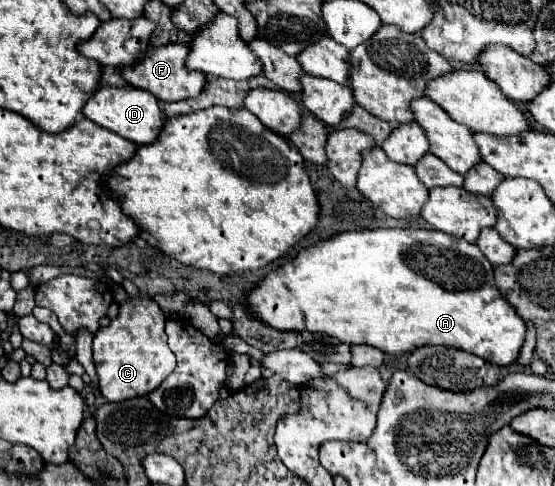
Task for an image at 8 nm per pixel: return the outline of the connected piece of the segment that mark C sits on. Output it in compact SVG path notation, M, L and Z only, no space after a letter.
M132 298L132 300L120 304L120 314L110 322L110 326L100 328L96 332L94 344L92 344L94 366L96 366L96 374L98 374L100 394L108 402L120 402L120 400L130 400L132 396L150 394L174 372L176 358L174 358L174 352L166 344L164 322L166 322L166 316L154 300L150 300L150 298Z

